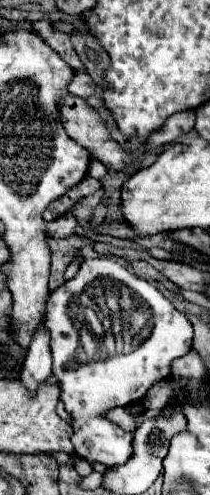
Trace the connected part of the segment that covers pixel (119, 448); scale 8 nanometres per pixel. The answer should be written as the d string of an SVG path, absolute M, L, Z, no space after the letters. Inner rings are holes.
M99 256L91 260L83 260L75 278L67 280L63 286L49 294L49 334L53 336L53 374L61 384L61 400L67 412L73 416L73 446L75 454L93 462L103 462L105 466L125 464L133 454L135 430L123 430L115 422L109 422L103 414L115 407L125 407L140 402L145 392L161 380L169 376L171 360L185 356L191 348L193 326L151 282L135 276L123 266L123 262L111 256ZM97 276L109 276L109 280L121 280L121 284L129 284L145 304L149 304L149 312L153 312L153 332L149 332L149 340L137 348L137 352L129 352L129 356L109 356L109 360L95 362L79 362L77 354L81 344L77 344L77 328L73 328L73 320L69 320L69 296L77 296L89 280L97 280Z

